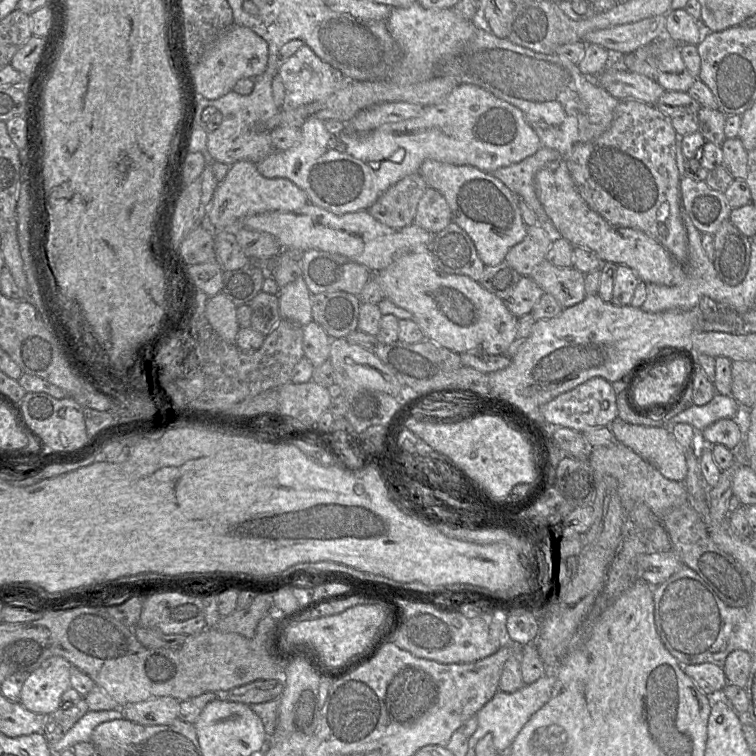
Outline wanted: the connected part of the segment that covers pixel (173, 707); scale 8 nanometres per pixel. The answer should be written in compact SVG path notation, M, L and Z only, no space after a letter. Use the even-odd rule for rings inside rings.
M170 696L152 698L146 701L119 707L123 719L151 726L169 724L179 718L180 701Z

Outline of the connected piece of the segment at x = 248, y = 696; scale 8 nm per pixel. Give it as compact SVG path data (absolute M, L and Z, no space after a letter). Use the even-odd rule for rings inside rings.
M256 680L228 692L215 692L217 698L231 702L258 704L279 699L284 684L279 680Z

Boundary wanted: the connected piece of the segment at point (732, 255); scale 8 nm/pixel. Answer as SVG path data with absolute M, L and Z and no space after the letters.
M725 220L713 235L714 267L720 279L731 286L738 285L746 276L751 255L751 239L731 221Z

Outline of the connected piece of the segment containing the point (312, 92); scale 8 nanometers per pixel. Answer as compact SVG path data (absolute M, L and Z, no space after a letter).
M306 44L300 47L295 54L290 56L284 62L280 63L278 67L278 74L280 75L285 87L284 101L282 106L280 107L280 110L284 111L292 110L301 105L323 100L339 90L346 83L346 81L355 81L347 80L346 77L338 69L334 68L333 66L319 58Z

